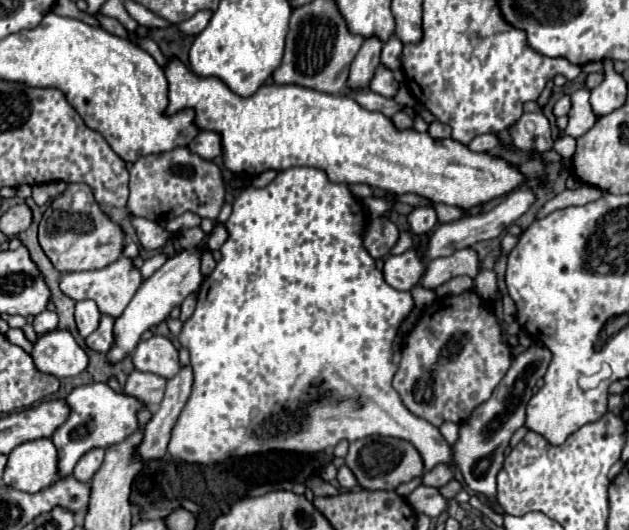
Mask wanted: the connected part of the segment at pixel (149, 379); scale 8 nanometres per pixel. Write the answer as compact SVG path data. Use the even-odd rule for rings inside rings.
M133 371L125 383L125 393L135 395L137 399L145 401L147 407L155 409L165 395L165 385L167 385L167 379L163 379L155 373Z

